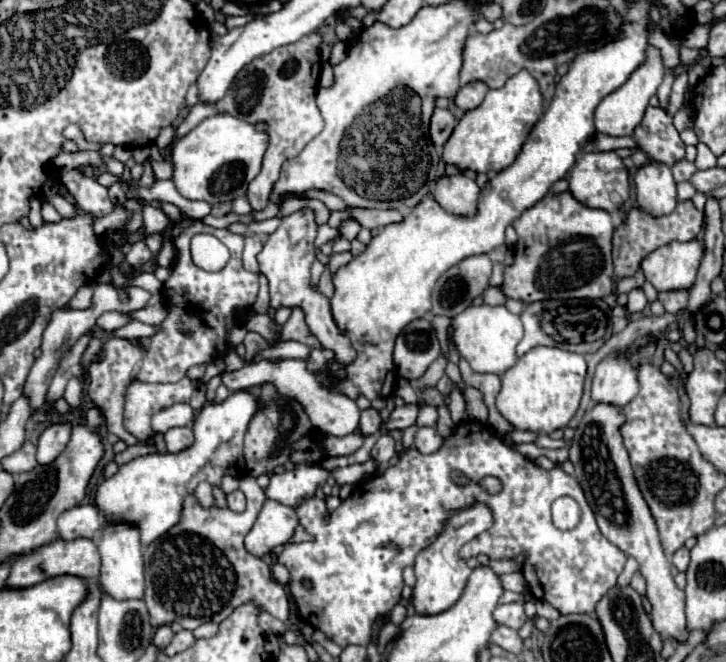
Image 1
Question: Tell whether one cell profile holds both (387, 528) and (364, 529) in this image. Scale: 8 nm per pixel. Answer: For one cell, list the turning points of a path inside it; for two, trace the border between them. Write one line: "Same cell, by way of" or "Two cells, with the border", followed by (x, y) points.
Same cell, by way of (376, 531)

